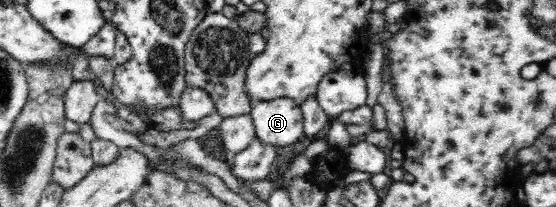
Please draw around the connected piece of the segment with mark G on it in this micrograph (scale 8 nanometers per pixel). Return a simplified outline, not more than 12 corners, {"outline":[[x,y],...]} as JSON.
{"outline":[[290,98],[253,102],[255,138],[287,148],[304,135]]}

